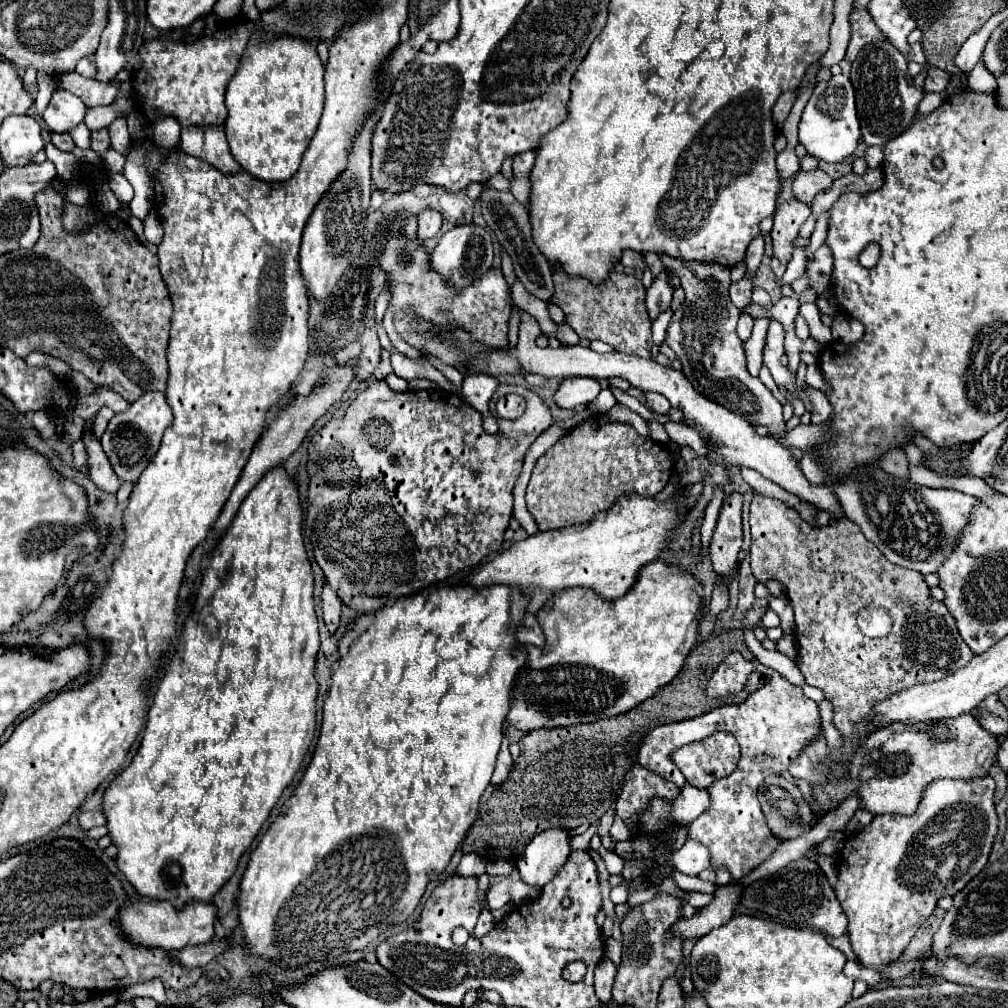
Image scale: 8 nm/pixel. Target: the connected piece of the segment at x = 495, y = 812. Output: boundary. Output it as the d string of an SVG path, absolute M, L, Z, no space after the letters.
M724 631L722 635L716 635L716 637L710 637L708 641L698 643L690 651L690 655L686 657L686 665L680 671L680 675L672 683L662 687L658 691L658 695L654 695L652 699L626 711L626 715L618 715L614 719L600 719L598 723L588 723L582 727L554 727L554 731L528 731L528 735L522 735L522 739L518 741L522 747L522 753L514 761L512 771L508 773L506 781L500 783L494 789L488 803L482 805L478 819L474 821L472 829L466 835L464 851L466 853L476 851L480 855L486 853L486 859L496 857L496 855L502 855L502 857L514 855L514 859L516 859L522 855L522 851L530 843L530 839L540 831L546 831L552 827L572 827L574 829L584 823L598 821L616 803L616 795L620 793L622 779L624 779L626 771L634 765L634 759L632 759L632 757L636 757L634 749L640 745L640 741L648 729L664 725L664 723L674 723L674 721L698 717L698 715L718 707L720 703L742 703L746 699L746 691L732 695L732 697L722 697L722 699L710 699L706 695L706 683L708 683L710 675L722 663L722 659L726 659L726 655L734 653L734 649L740 651L742 655L750 655L750 649L744 643L742 631Z

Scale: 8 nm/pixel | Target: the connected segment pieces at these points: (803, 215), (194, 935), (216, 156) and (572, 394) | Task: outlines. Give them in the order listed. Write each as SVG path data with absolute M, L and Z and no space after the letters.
M798 199L782 201L774 213L774 227L772 227L772 245L774 257L786 265L792 259L794 241L798 237L800 225L808 219L810 207Z
M136 901L120 911L120 923L128 939L146 947L160 947L168 951L180 951L186 945L208 943L214 937L214 921L218 919L218 907L214 903L186 903L182 911L174 911L164 901Z
M186 127L182 129L180 149L186 155L202 159L222 173L238 173L240 167L228 149L222 127Z
M568 377L562 379L554 393L554 401L562 409L574 409L576 405L590 403L600 393L600 385L590 377Z

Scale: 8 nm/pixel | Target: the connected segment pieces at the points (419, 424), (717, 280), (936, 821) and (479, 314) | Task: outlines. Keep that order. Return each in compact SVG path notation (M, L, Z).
M372 381L368 383L368 387L364 391L358 393L358 397L348 405L344 417L340 419L330 419L310 441L308 445L308 477L310 477L310 487L308 487L308 511L306 511L306 533L310 537L310 543L314 547L314 555L318 565L322 567L328 585L338 593L338 597L342 599L342 603L354 611L358 611L360 615L368 615L378 611L380 607L418 593L434 583L442 583L450 577L454 577L456 573L468 569L468 567L476 567L482 559L494 555L504 541L504 531L508 527L508 521L512 517L512 487L522 471L522 461L524 461L524 453L528 451L528 447L532 445L532 441L552 425L552 415L550 409L544 405L544 401L532 393L530 389L522 387L522 385L500 385L500 391L520 391L520 395L526 401L526 411L520 419L516 421L508 421L508 419L500 419L496 415L496 407L494 407L494 399L490 405L492 415L496 417L500 431L496 435L490 435L484 431L482 427L482 415L478 411L474 411L460 395L448 393L448 391L440 391L440 389L432 389L432 391L404 391L404 393L396 393L392 391L386 381Z
M662 255L662 261L680 277L682 289L686 291L684 305L672 315L666 343L682 361L682 371L692 387L710 401L728 407L732 413L744 415L752 425L766 425L776 437L784 435L786 425L782 419L780 401L764 387L758 377L752 377L746 369L744 345L736 335L736 321L742 311L738 311L728 297L728 287L732 283L730 269L718 263L682 261L666 255Z
M990 777L972 781L934 781L924 791L914 815L876 815L870 825L844 837L836 899L848 917L848 935L862 967L882 973L888 965L892 965L920 925L932 915L938 899L944 895L956 895L984 869L998 833L998 815L992 797L994 779Z
M406 235L392 237L386 251L378 259L378 265L388 273L392 281L392 301L386 311L388 315L402 309L418 315L420 319L432 319L440 323L448 321L468 329L478 341L486 345L494 345L500 349L508 347L508 319L510 319L508 285L500 269L492 269L484 273L476 283L472 283L472 287L466 287L460 295L450 295L444 277L430 271L428 253L424 251L420 239L410 241Z

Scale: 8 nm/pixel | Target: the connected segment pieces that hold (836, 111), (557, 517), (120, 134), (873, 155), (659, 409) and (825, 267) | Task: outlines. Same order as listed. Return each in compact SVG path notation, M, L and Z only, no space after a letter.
M834 75L830 81L818 83L798 125L798 141L806 147L808 155L822 159L826 163L842 163L844 159L854 155L860 139L862 133L856 113L854 87L850 79L846 79L844 75Z
M592 415L536 461L526 491L528 511L540 531L588 523L594 513L610 509L626 493L644 497L660 493L670 479L672 465L662 443L640 437L632 425L610 421L608 415Z
M116 119L112 125L110 125L110 137L112 137L112 147L120 153L120 155L128 155L130 147L132 147L132 139L126 131L126 123L124 119Z
M868 147L866 151L866 163L872 169L880 169L882 167L882 159L884 159L884 151L878 147Z
M646 393L646 401L648 401L648 405L650 405L658 415L668 415L668 411L670 411L670 401L668 401L664 395Z
M822 245L816 253L814 259L808 265L808 275L812 279L812 289L820 295L822 291L828 289L830 285L830 271L832 271L832 255L830 255L830 247Z

